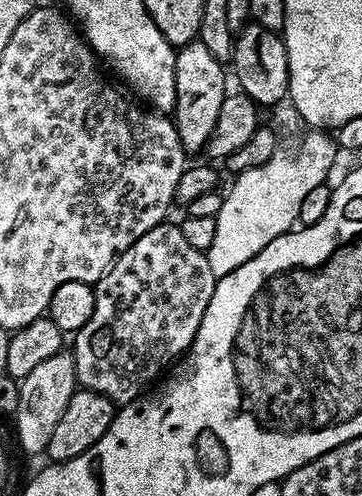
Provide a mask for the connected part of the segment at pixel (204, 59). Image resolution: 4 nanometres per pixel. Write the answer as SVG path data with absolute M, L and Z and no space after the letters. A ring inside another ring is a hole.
M195 40L181 47L175 56L175 104L172 121L188 152L201 151L218 119L220 104L226 99L226 74L222 71L223 63L200 40Z

